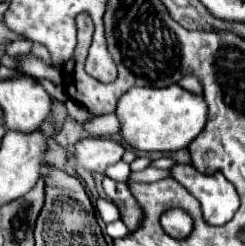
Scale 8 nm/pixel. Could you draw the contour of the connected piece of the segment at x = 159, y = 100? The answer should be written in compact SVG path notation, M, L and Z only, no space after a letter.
M178 84L166 88L130 88L120 96L114 114L120 122L122 140L130 148L142 152L174 152L186 148L200 134L206 122L204 98L186 92Z

